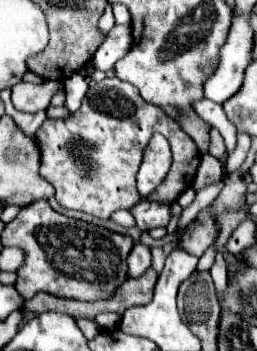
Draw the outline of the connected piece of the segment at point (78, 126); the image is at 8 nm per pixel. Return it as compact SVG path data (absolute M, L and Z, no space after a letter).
M104 78L94 84L80 110L68 120L48 118L38 130L42 150L40 174L56 188L56 200L68 210L80 210L96 218L110 218L116 210L128 210L140 200L136 190L136 174L142 154L152 134L160 132L172 148L172 168L164 182L148 196L150 202L174 202L186 188L192 186L200 152L190 136L166 112L148 104L138 90L118 78Z

